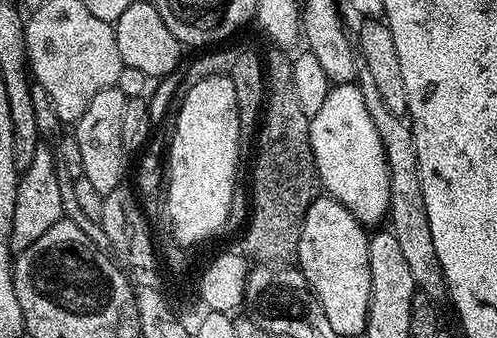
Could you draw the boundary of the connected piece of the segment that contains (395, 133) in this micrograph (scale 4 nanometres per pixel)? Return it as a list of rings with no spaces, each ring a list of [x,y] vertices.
[[[360,66],[356,80],[369,117],[373,117],[373,125],[377,127],[377,137],[381,139],[381,145],[385,149],[385,161],[389,169],[389,229],[401,244],[401,253],[409,265],[409,273],[413,273],[416,288],[430,299],[442,300],[441,297],[447,295],[447,282],[443,276],[441,261],[437,261],[437,249],[433,249],[433,233],[429,233],[429,213],[425,213],[425,197],[421,193],[417,149],[411,136],[411,128],[400,116],[389,113],[389,109],[382,104],[377,85],[367,69]]]

